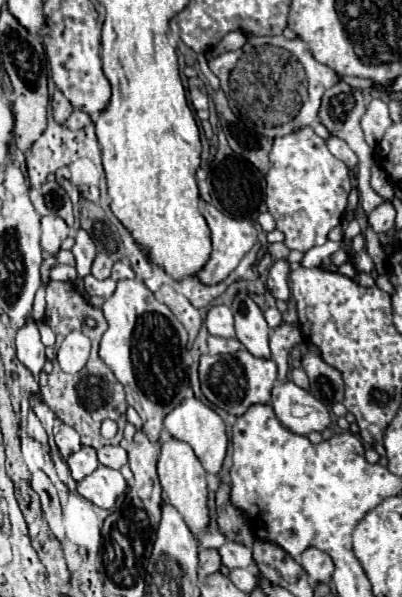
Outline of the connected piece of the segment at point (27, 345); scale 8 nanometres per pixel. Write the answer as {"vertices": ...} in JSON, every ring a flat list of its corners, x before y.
{"vertices":[[28,318,28,324,18,330,16,348,18,348,18,360,32,372,32,376,38,376,46,364,46,356,36,322,32,318]]}

